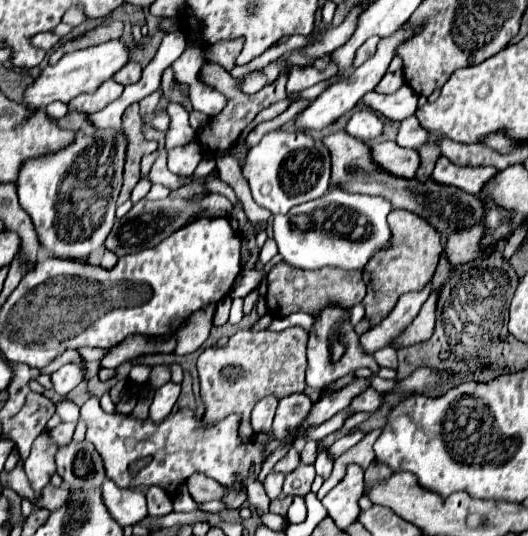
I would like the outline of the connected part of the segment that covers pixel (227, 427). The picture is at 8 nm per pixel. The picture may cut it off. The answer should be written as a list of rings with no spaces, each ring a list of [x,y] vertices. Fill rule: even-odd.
[[[90,396],[80,408],[80,420],[86,422],[86,440],[90,440],[100,452],[104,466],[106,466],[106,476],[114,480],[122,488],[136,488],[136,486],[162,486],[168,490],[168,494],[176,494],[176,488],[182,480],[186,480],[194,472],[204,472],[210,478],[218,480],[224,486],[230,486],[234,478],[240,478],[240,486],[232,490],[228,496],[222,500],[226,502],[228,508],[240,508],[246,500],[246,478],[248,478],[248,468],[250,464],[256,464],[256,470],[260,472],[260,466],[264,462],[264,456],[268,450],[274,450],[280,440],[272,436],[270,446],[250,442],[244,444],[238,436],[238,416],[228,416],[214,428],[204,428],[198,416],[192,410],[178,410],[176,414],[170,414],[162,424],[154,426],[150,420],[134,420],[132,416],[125,416],[118,413],[109,414],[100,408],[100,400],[96,396]],[[152,456],[152,462],[144,466],[136,478],[130,478],[128,466],[130,462]]]

